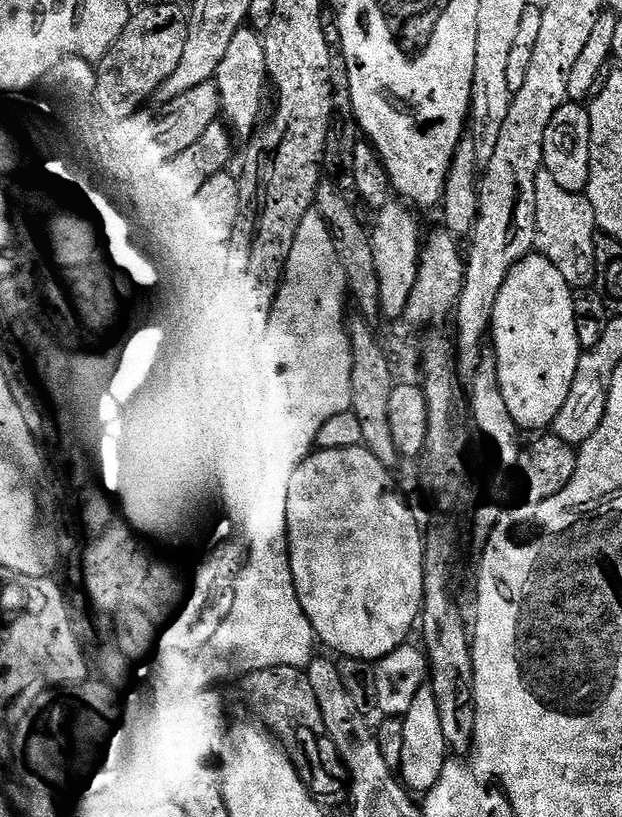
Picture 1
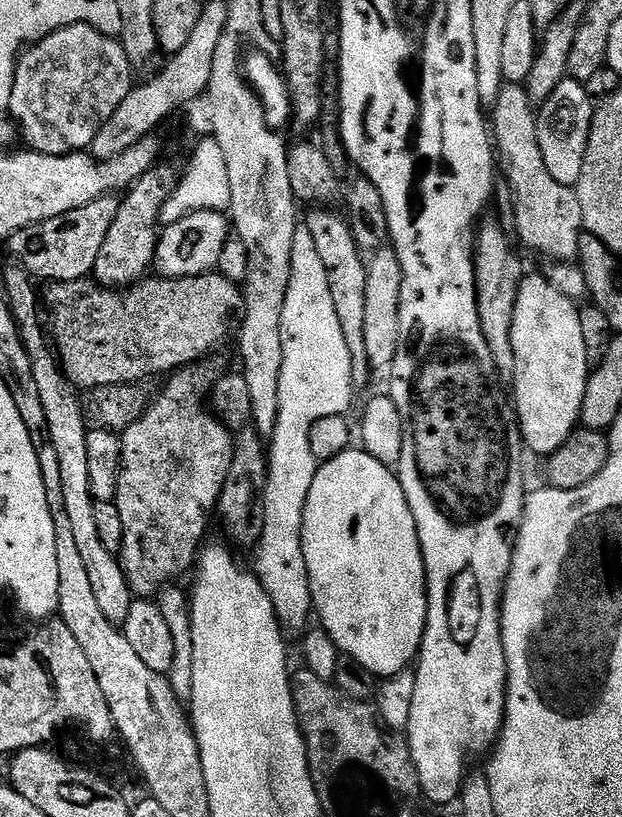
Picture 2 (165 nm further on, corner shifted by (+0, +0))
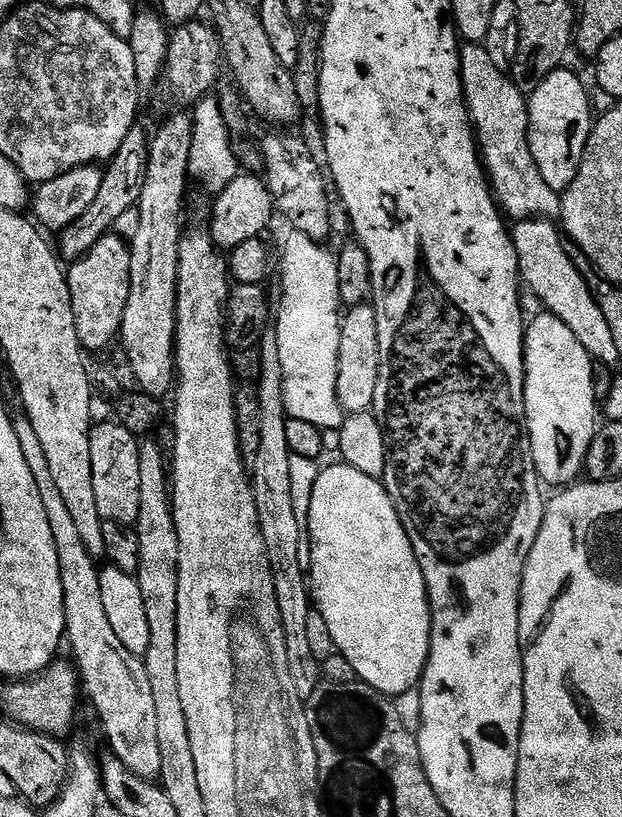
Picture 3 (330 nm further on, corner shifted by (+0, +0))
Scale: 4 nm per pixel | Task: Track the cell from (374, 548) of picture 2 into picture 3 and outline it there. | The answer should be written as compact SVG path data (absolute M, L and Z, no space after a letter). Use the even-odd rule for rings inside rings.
M335 462L327 468L321 467L318 474L318 482L314 482L314 494L310 498L310 514L306 529L307 539L310 541L310 595L315 611L326 618L326 626L330 630L330 638L334 638L336 651L350 662L356 671L356 679L359 683L368 684L374 690L378 690L389 698L395 698L404 691L415 689L424 675L424 667L428 661L428 651L432 641L432 607L428 605L428 587L422 574L420 559L414 554L414 546L404 529L404 523L400 520L398 510L390 498L390 494L384 489L383 483L377 477L370 474L362 474L362 470L354 470L354 466L343 462Z

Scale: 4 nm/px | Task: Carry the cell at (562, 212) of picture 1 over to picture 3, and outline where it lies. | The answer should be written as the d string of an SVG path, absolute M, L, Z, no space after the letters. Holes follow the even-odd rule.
M464 44L460 49L460 77L464 87L464 101L472 119L472 127L476 133L476 142L486 169L488 183L500 205L503 215L519 222L524 220L555 221L560 215L561 193L550 190L542 174L538 174L538 166L534 162L534 154L530 154L528 145L528 96L518 90L509 73L498 70L490 54L483 44Z

